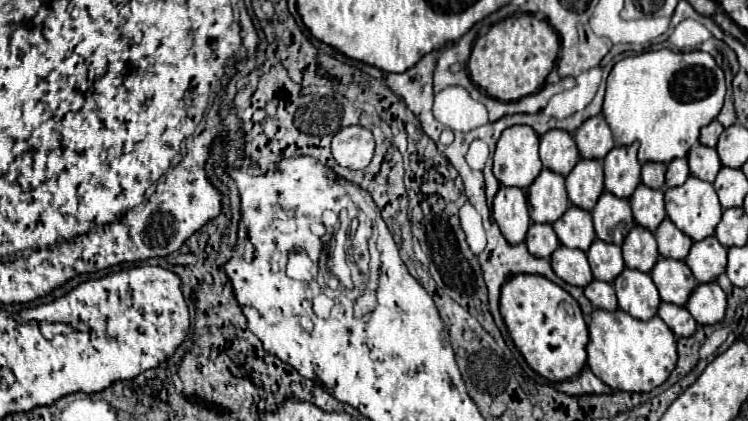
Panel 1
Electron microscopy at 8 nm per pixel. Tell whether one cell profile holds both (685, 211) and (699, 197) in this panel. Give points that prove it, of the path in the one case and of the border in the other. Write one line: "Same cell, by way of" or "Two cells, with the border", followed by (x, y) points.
Same cell, by way of (691, 203)

